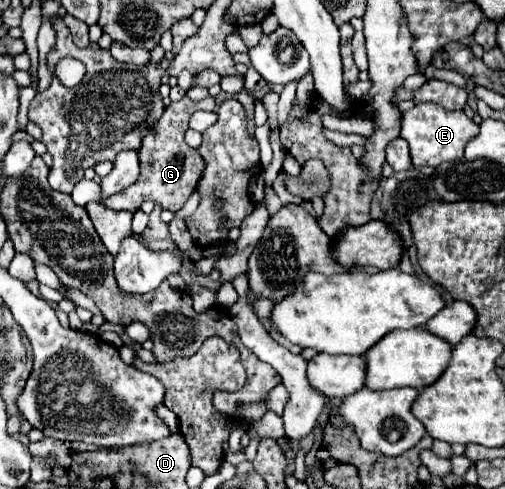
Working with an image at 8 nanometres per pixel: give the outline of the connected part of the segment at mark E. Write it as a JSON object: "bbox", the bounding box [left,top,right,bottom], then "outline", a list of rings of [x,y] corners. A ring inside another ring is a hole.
{"bbox":[400,103,478,167],"outline":[[[424,103],[424,105],[416,105],[414,109],[402,115],[400,137],[406,139],[410,145],[410,157],[414,167],[420,165],[438,167],[444,161],[460,159],[466,143],[472,137],[476,137],[476,131],[478,125],[470,117],[466,117],[464,111],[446,111],[442,107],[436,107],[434,103]]]}

